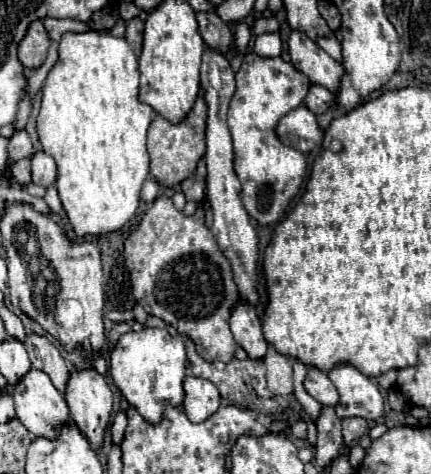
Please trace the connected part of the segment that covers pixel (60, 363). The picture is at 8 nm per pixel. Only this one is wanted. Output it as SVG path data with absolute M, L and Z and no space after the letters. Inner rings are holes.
M28 333L24 339L28 357L32 361L34 369L42 369L50 375L54 387L58 387L58 391L64 393L66 389L66 379L70 377L70 369L64 361L64 357L60 355L60 351L52 345L52 341L44 335L38 333Z

